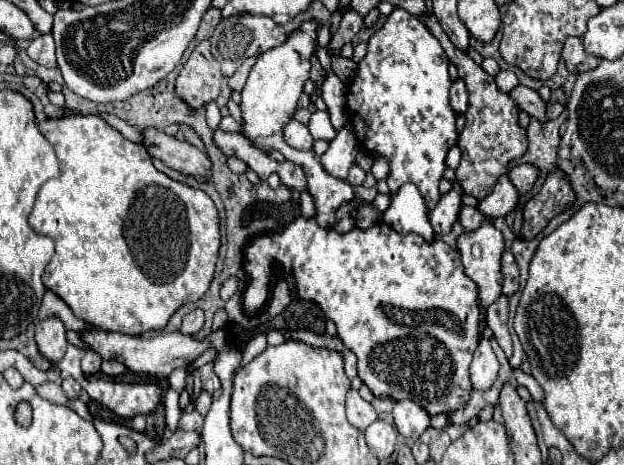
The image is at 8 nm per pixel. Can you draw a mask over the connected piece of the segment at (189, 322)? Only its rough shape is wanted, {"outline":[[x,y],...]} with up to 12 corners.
{"outline":[[202,310],[188,312],[182,320],[182,334],[196,334],[204,324]]}

